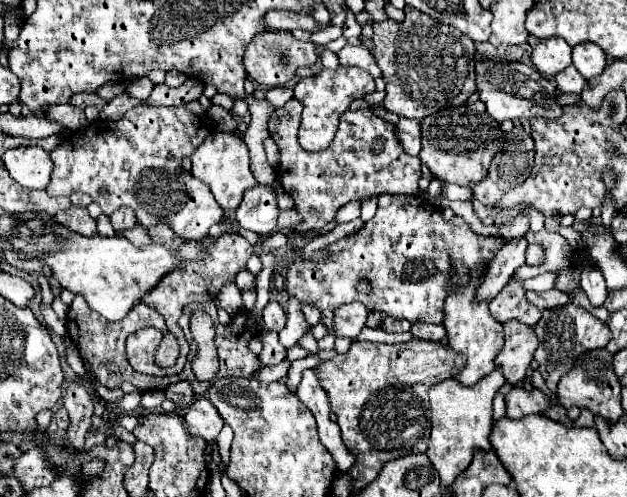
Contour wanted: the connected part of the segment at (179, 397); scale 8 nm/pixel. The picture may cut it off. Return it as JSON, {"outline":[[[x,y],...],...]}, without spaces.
{"outline":[[[179,381],[179,383],[169,385],[165,389],[165,397],[169,401],[173,401],[179,407],[179,411],[185,411],[193,403],[193,399],[195,399],[193,391],[191,391],[191,385],[187,381]]]}

